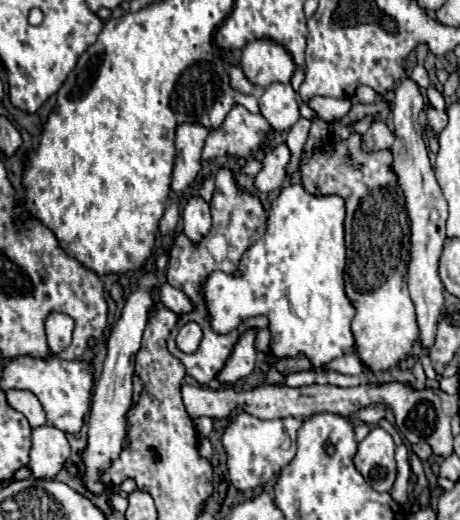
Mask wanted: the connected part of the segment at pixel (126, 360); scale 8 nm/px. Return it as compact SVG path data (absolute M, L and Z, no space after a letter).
M146 274L140 282L134 294L128 296L122 318L118 324L112 328L110 340L108 340L108 356L104 362L104 370L96 382L94 390L94 402L90 410L90 420L88 420L88 440L86 448L82 452L82 464L84 464L84 486L88 492L94 496L102 496L108 486L100 480L104 470L120 456L122 444L126 438L126 416L132 406L132 374L134 374L134 358L138 354L140 342L142 342L142 332L148 324L148 308L152 306L152 288L158 284L156 274Z

